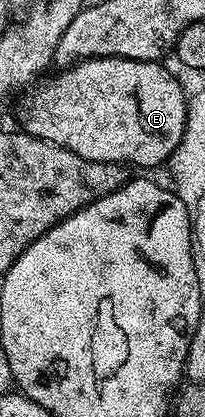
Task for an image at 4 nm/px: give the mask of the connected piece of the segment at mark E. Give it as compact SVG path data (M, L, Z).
M115 56L79 60L76 64L58 70L54 80L39 79L25 93L27 96L18 108L21 127L29 136L38 136L50 144L72 150L72 154L80 154L80 158L92 162L135 164L138 168L165 165L176 146L180 146L186 125L188 96L182 93L181 82L164 65L152 60L129 60Z

